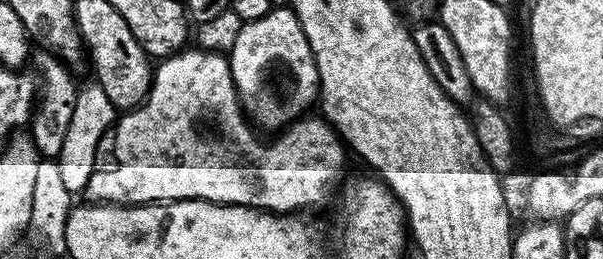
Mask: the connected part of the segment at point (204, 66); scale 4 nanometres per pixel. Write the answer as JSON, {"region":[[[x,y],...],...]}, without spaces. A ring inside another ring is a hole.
{"region":[[[183,48],[170,55],[169,58],[161,59],[153,67],[150,91],[146,93],[142,105],[127,110],[114,122],[109,130],[103,135],[95,152],[94,167],[89,171],[87,184],[84,189],[85,196],[94,204],[113,204],[116,206],[140,206],[143,204],[161,204],[164,202],[183,202],[185,198],[198,198],[202,202],[221,202],[223,206],[251,206],[257,210],[268,210],[275,214],[293,214],[306,212],[309,206],[322,206],[339,189],[338,181],[342,178],[342,169],[346,166],[347,147],[344,145],[339,133],[325,117],[310,118],[303,116],[297,122],[285,127],[271,142],[261,142],[254,133],[255,127],[248,121],[242,103],[238,101],[238,93],[234,87],[234,81],[230,75],[230,63],[227,55],[213,54],[212,51],[190,50]]]}

